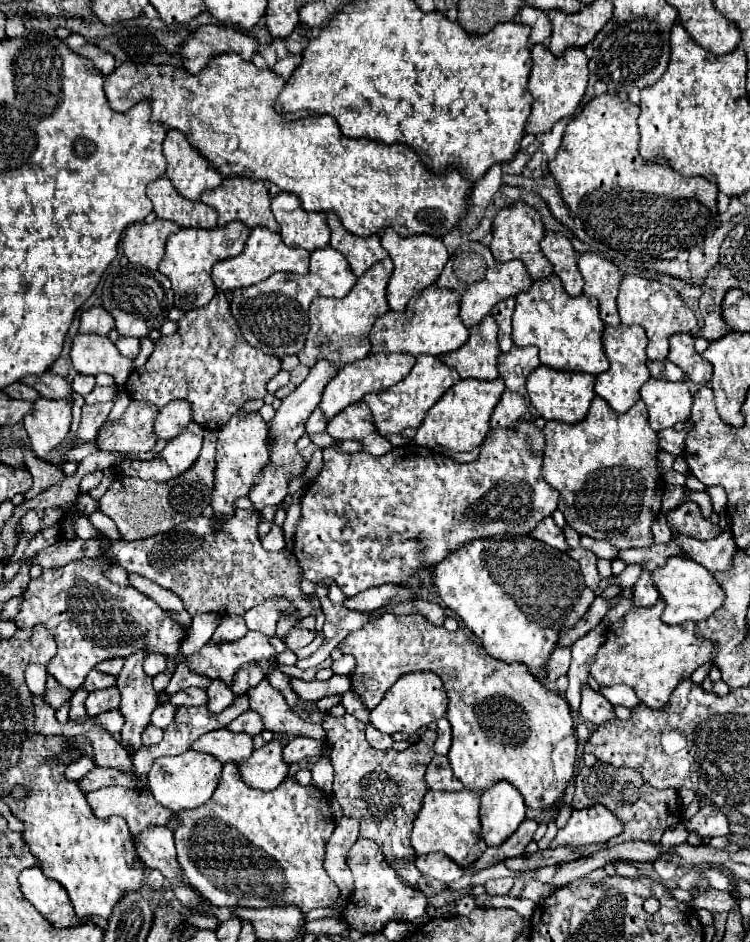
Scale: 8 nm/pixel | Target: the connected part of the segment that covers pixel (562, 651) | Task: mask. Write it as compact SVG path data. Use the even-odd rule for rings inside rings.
M556 647L550 657L550 681L556 681L560 675L566 675L570 659L570 647Z

